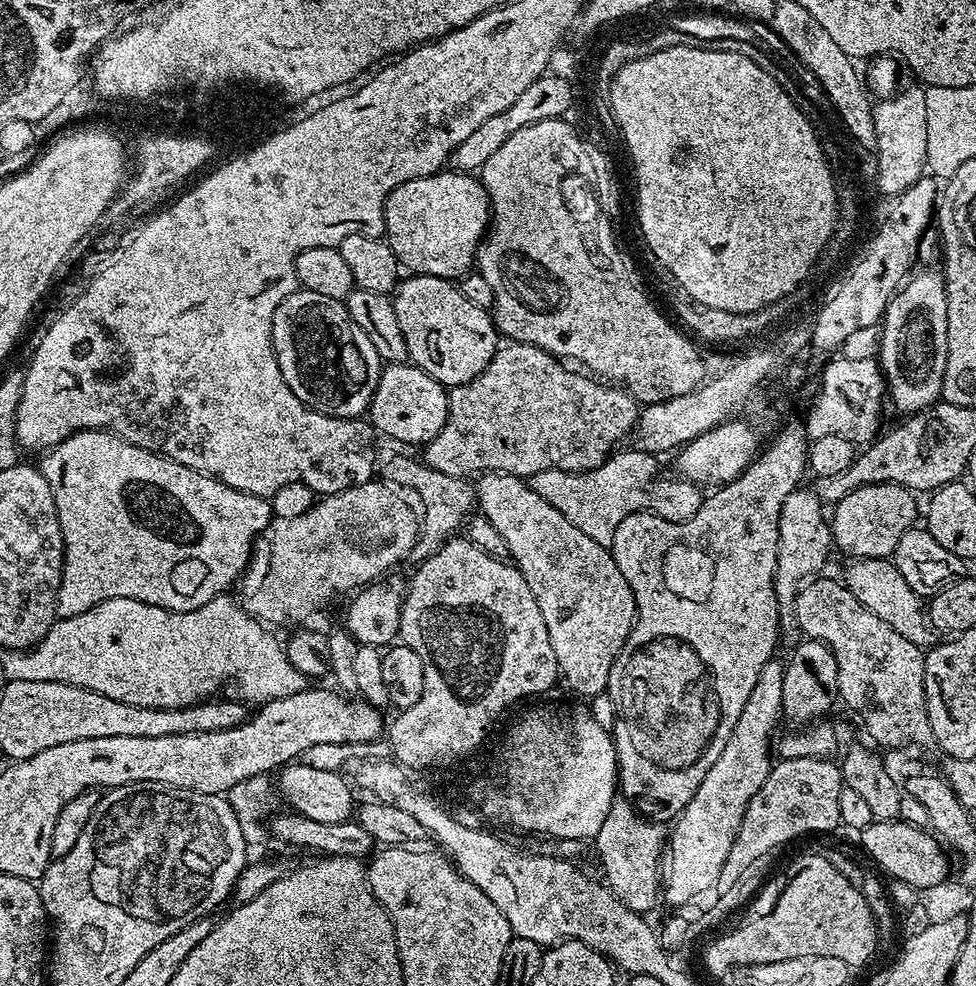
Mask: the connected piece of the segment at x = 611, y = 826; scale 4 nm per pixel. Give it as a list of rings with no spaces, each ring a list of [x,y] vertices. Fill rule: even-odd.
[[[618,798],[612,803],[610,812],[596,835],[594,846],[598,848],[606,876],[605,883],[628,909],[648,914],[656,902],[659,903],[662,857],[667,837],[665,827],[661,823],[642,817],[627,799]]]

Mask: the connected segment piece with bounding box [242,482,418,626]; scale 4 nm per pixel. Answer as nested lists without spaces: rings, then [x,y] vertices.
[[[369,482],[317,499],[313,508],[308,508],[297,516],[273,519],[270,525],[272,553],[268,556],[268,573],[257,586],[256,593],[248,601],[243,601],[242,607],[265,626],[300,626],[307,616],[314,615],[327,600],[332,600],[351,588],[360,590],[391,573],[391,568],[416,544],[418,516],[415,511],[412,513],[411,506],[403,499],[405,497],[401,493],[377,488],[374,482]]]

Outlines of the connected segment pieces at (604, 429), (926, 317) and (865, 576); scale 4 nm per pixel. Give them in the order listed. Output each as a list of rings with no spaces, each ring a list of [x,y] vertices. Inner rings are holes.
[[[508,342],[503,346],[497,347],[494,358],[490,358],[486,370],[482,370],[482,374],[478,374],[478,378],[474,378],[465,384],[459,384],[457,388],[449,391],[446,426],[442,426],[438,438],[434,438],[430,443],[423,445],[422,452],[424,452],[424,455],[422,455],[422,460],[434,470],[465,478],[472,478],[477,474],[486,472],[505,472],[511,476],[529,478],[538,474],[539,471],[550,470],[551,468],[557,468],[566,472],[590,471],[594,470],[595,467],[602,466],[608,460],[609,456],[617,451],[618,445],[616,443],[627,432],[629,435],[635,429],[637,415],[637,401],[633,400],[623,388],[613,386],[611,383],[605,382],[591,374],[585,374],[583,371],[561,362],[557,357],[550,355],[546,350],[542,350],[536,346]]]
[[[939,271],[918,272],[892,297],[880,328],[880,371],[884,373],[887,395],[890,400],[892,396],[893,406],[902,414],[917,413],[936,404],[941,399],[946,374],[948,327],[944,277]]]
[[[856,558],[849,564],[852,565],[845,570],[842,580],[850,590],[850,594],[854,594],[854,598],[858,598],[858,602],[862,602],[862,606],[866,606],[866,610],[870,610],[870,614],[882,618],[882,622],[886,622],[886,626],[898,630],[898,634],[902,634],[902,638],[914,642],[921,650],[927,649],[933,643],[934,629],[928,623],[925,601],[917,592],[910,590],[906,578],[902,578],[902,574],[898,574],[896,565],[892,563],[891,559],[861,560]]]

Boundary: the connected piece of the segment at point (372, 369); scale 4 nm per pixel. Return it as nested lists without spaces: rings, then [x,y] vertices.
[[[297,290],[274,310],[272,345],[286,386],[310,410],[343,420],[363,417],[372,404],[382,361],[370,338],[350,318],[347,303]]]

